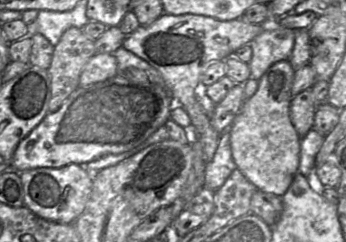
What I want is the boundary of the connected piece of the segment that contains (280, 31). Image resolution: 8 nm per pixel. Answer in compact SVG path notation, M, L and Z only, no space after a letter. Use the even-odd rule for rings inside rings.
M277 24L266 25L261 34L248 45L252 49L252 57L248 63L250 78L258 80L274 63L289 60L295 41L295 30Z

